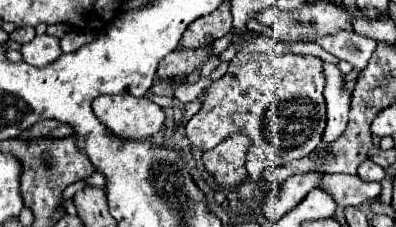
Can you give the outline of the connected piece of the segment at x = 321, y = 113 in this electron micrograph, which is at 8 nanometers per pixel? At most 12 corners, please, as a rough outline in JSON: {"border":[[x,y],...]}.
{"border":[[238,30],[186,126],[194,148],[246,134],[250,184],[326,126],[322,60]]}

